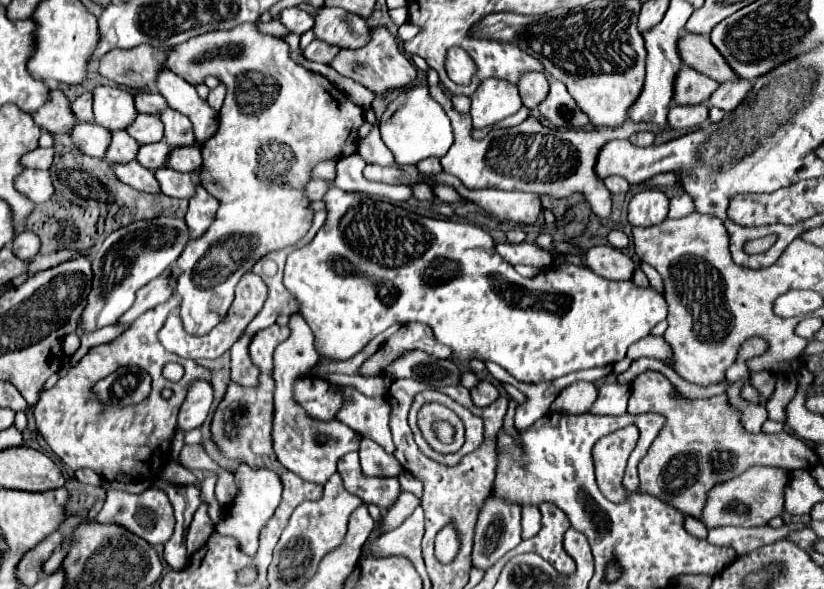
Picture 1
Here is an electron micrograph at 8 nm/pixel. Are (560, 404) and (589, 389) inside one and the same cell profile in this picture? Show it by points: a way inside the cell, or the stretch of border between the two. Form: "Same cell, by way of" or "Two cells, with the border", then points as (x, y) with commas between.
Same cell, by way of (574, 398)

